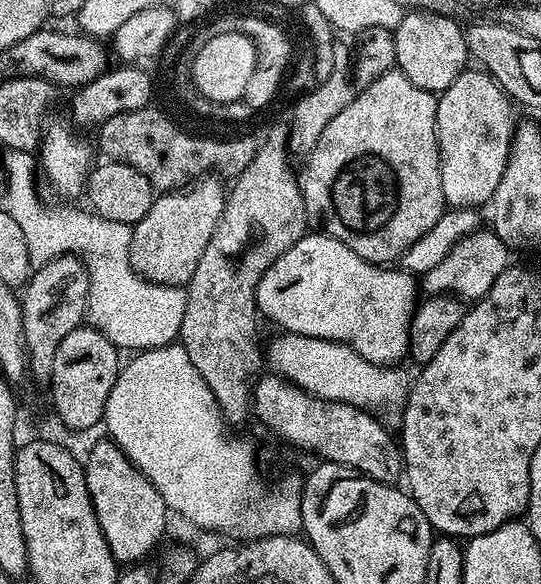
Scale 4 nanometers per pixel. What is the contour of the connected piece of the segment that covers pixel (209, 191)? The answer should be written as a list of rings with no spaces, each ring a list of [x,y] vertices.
[[[208,173],[194,180],[193,185],[155,198],[149,213],[131,228],[129,261],[142,279],[174,287],[183,287],[191,280],[193,269],[197,269],[197,261],[201,261],[201,253],[205,253],[205,245],[209,245],[209,237],[213,237],[213,229],[217,229],[223,212],[227,191],[222,182],[222,178]]]

